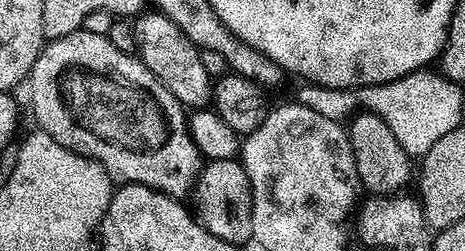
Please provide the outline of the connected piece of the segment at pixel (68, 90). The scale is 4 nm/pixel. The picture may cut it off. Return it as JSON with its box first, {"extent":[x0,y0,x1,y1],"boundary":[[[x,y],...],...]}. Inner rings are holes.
{"extent":[30,30,201,198],"boundary":[[[82,30],[65,34],[65,38],[44,43],[37,62],[33,62],[30,84],[31,108],[39,123],[36,125],[61,146],[102,164],[112,181],[120,185],[144,184],[176,198],[183,198],[186,192],[188,195],[192,191],[199,176],[201,157],[191,138],[184,105],[165,90],[138,55],[117,50],[108,36]]]}

